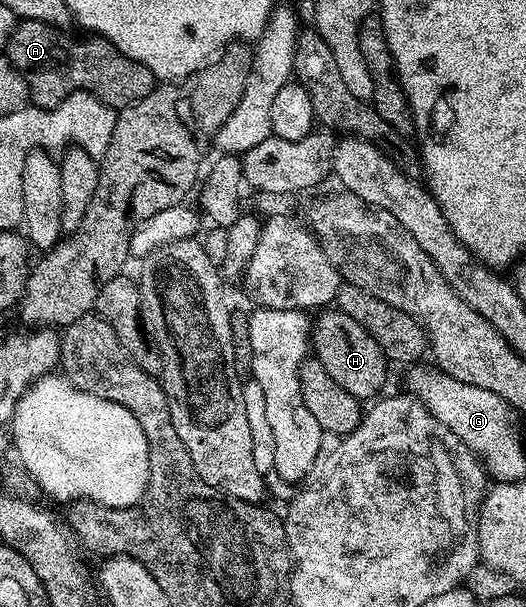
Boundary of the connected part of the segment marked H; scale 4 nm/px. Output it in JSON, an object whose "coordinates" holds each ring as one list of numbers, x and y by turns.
{"coordinates":[[327,307,319,311,317,316,312,324,313,355,326,367,328,374,332,374,333,380,348,390,348,394,355,396,359,402,373,401,383,391,381,388,386,384,388,367,387,358,380,350,376,338,372,338,372,334,368,334,360,322,348,318,341,307]]}

